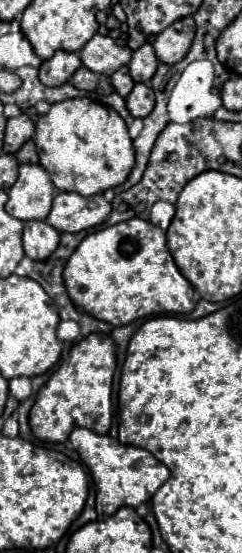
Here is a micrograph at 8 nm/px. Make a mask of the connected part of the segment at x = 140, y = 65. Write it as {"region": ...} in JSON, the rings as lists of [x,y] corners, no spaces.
{"region":[[[147,42],[133,52],[133,58],[129,62],[131,78],[135,82],[149,82],[157,70],[157,66],[159,66],[159,60],[153,52],[153,46]]]}

